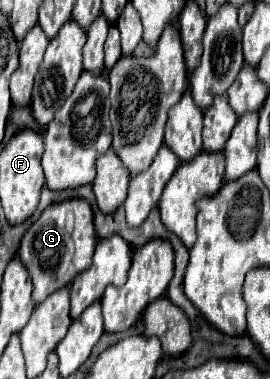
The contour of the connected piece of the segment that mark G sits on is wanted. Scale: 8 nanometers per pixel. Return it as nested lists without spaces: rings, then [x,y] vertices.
[[[65,200],[45,208],[39,220],[25,232],[17,254],[33,280],[33,302],[39,304],[55,290],[67,288],[71,280],[91,264],[95,244],[97,236],[93,228],[93,212],[85,200]]]

